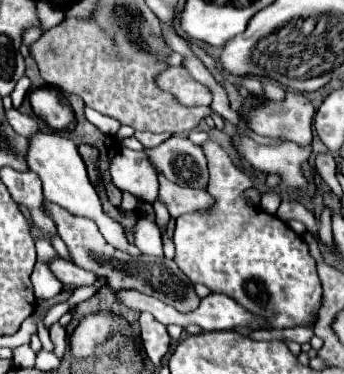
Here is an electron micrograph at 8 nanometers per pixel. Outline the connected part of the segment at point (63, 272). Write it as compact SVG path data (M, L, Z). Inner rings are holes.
M61 257L51 259L51 261L49 261L49 269L55 273L55 277L57 277L63 285L71 283L71 285L79 285L79 287L83 287L83 285L91 285L91 283L97 279L93 273L83 271L81 267L73 265L71 261L61 259Z

